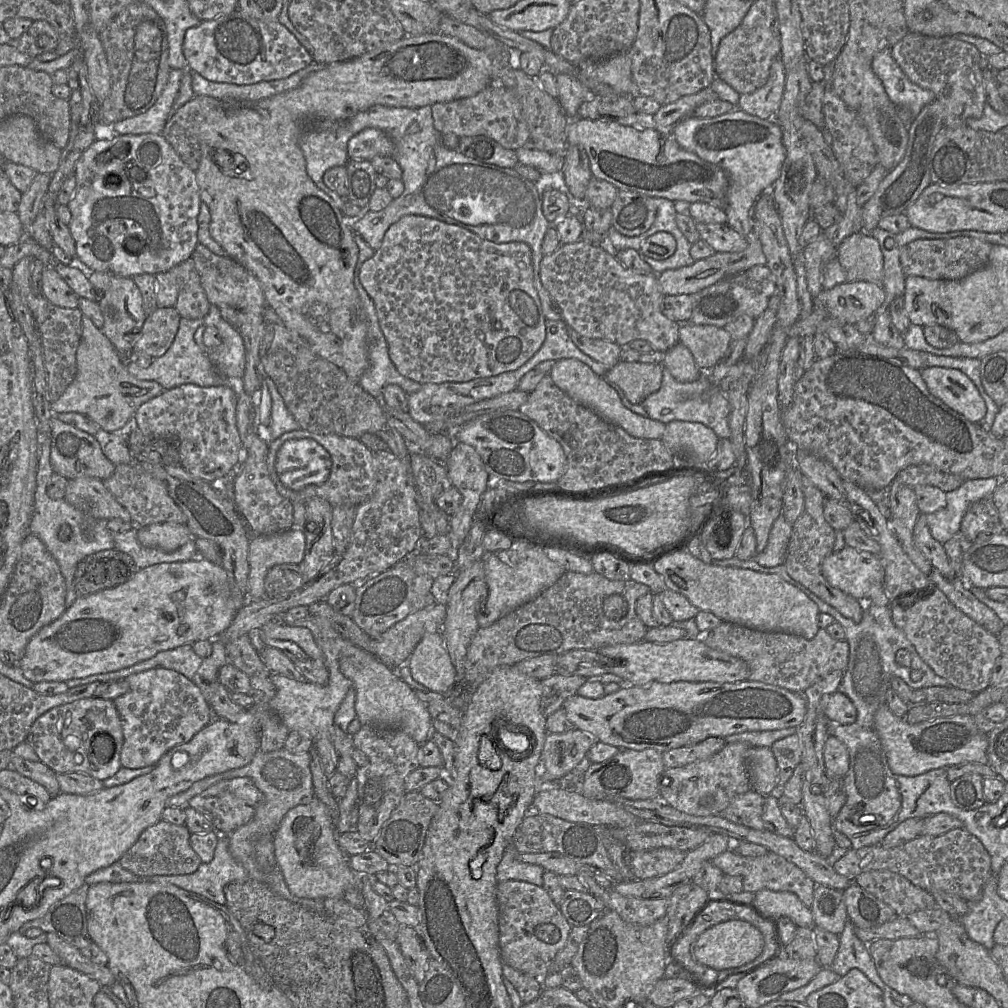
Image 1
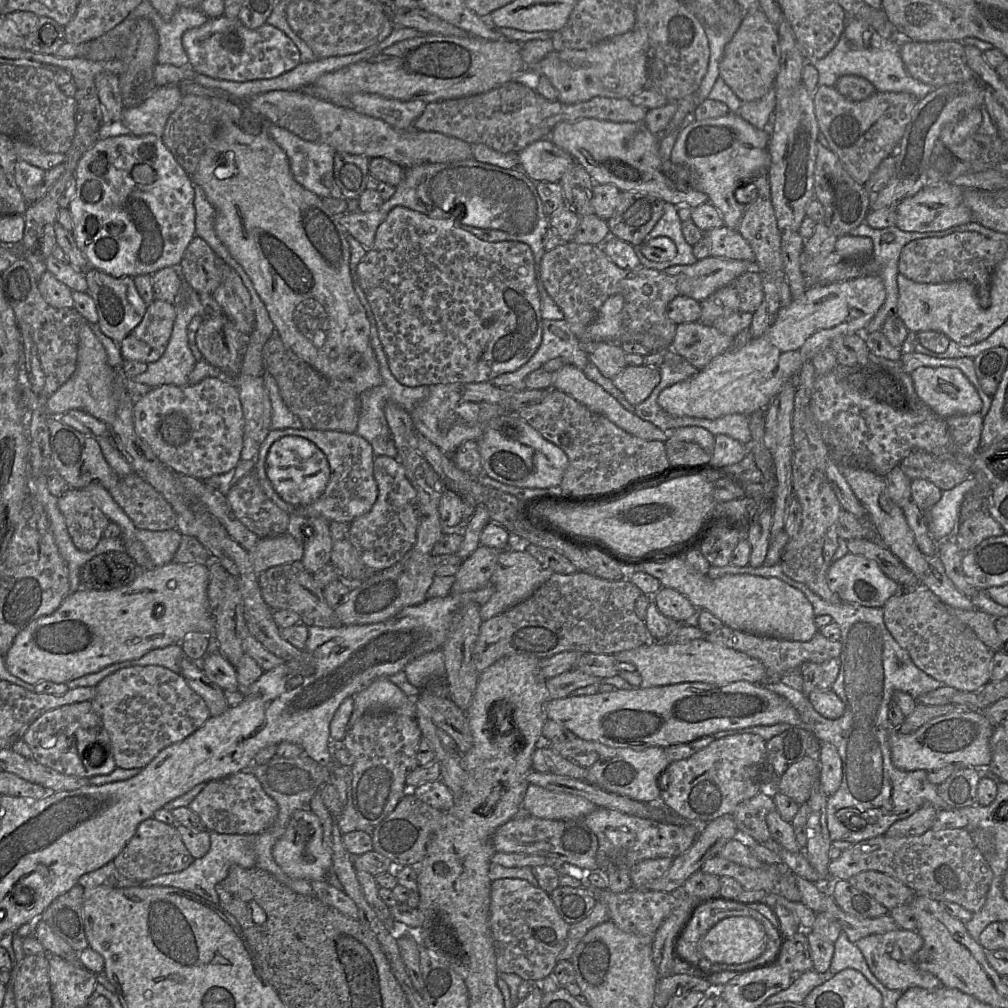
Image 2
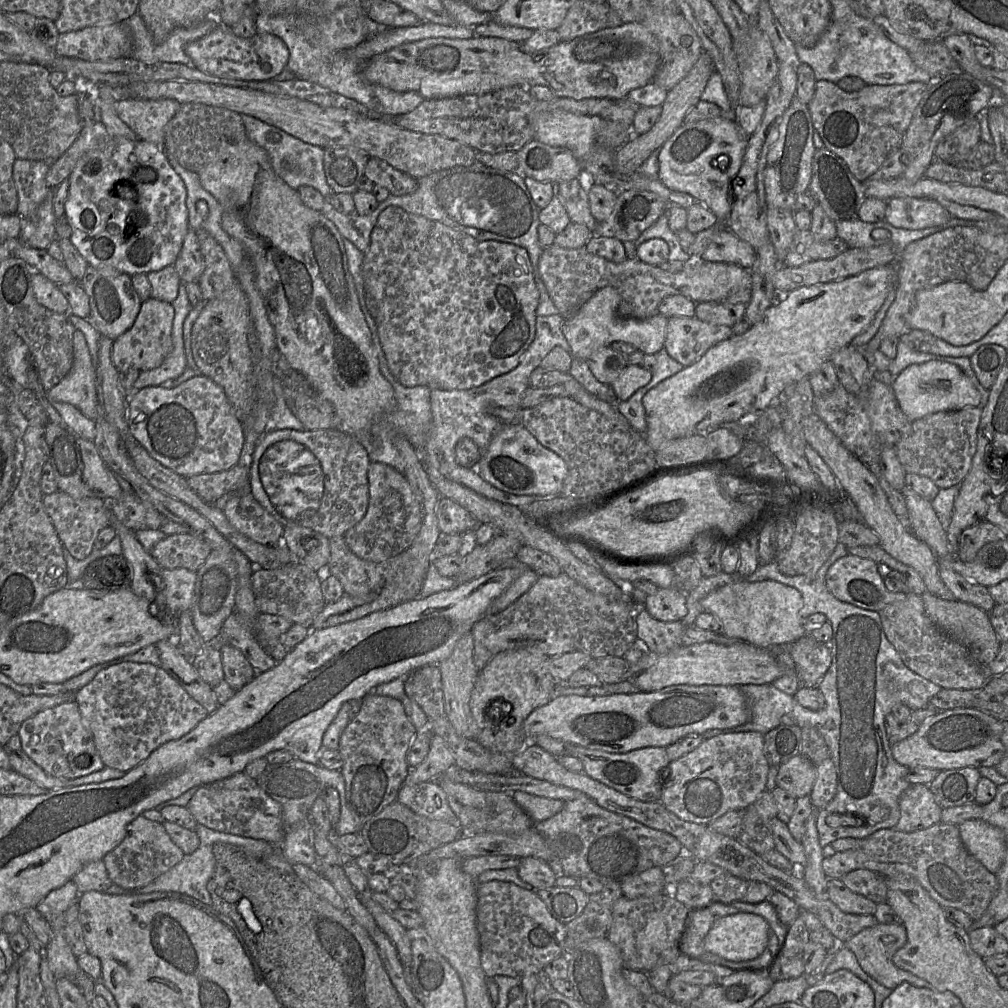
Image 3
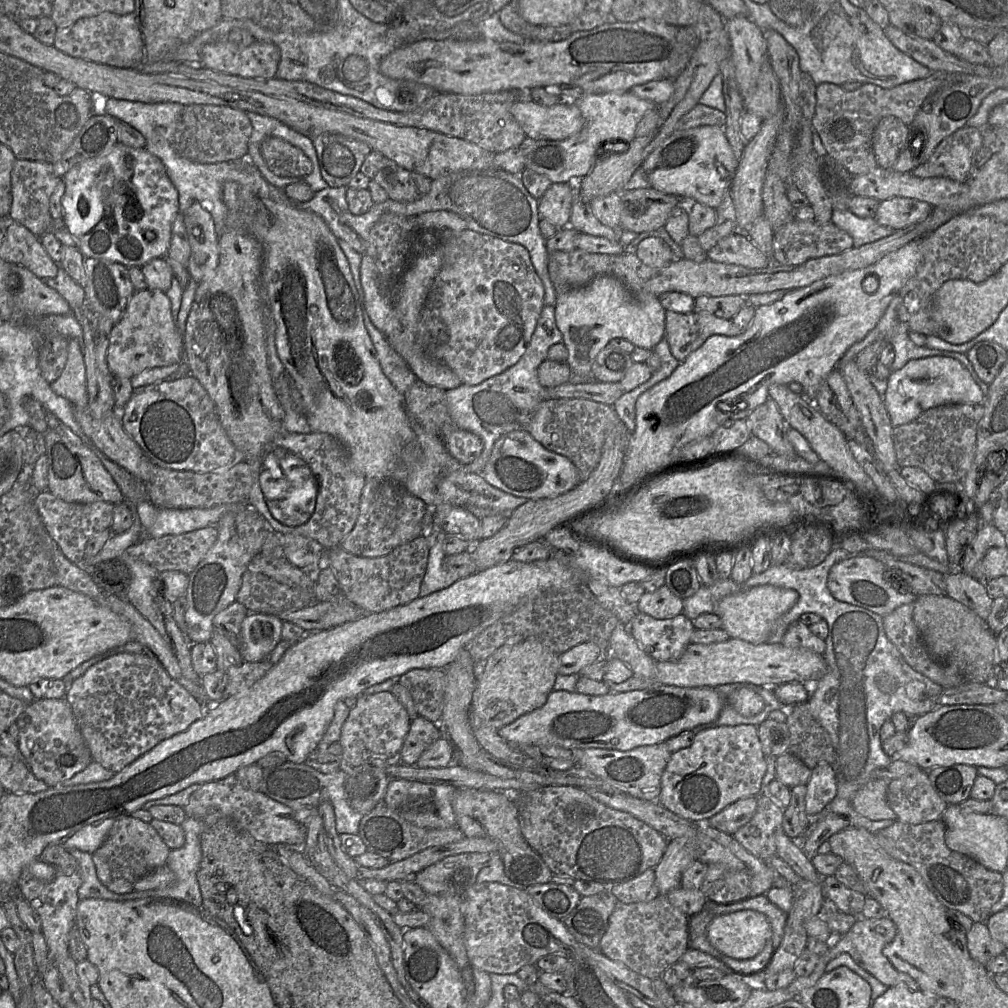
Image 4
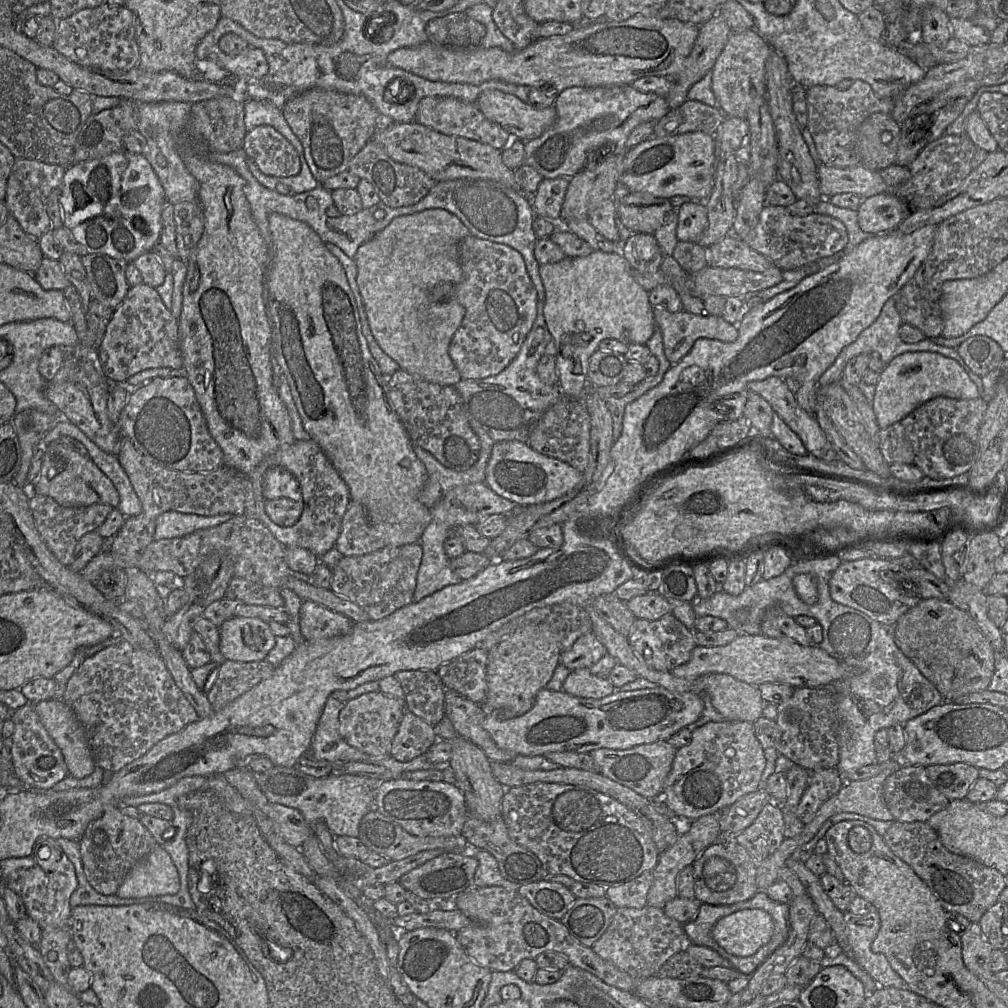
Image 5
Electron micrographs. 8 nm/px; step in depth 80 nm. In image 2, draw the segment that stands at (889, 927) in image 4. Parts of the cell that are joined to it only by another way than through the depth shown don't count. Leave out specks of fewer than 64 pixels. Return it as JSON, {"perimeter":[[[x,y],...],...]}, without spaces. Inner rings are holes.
{"perimeter":[[[896,929],[861,938],[854,944],[861,950],[871,972],[888,989],[905,991],[912,987],[924,989],[943,987],[935,975],[919,969],[912,961],[913,956],[923,946],[923,939],[917,931]]]}

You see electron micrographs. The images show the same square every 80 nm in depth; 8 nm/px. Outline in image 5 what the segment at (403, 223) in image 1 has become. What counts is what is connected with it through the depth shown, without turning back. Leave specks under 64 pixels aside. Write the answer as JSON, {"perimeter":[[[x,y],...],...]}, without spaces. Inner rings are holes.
{"perimeter":[[[471,234],[461,240],[459,256],[463,279],[450,287],[450,296],[463,305],[465,315],[450,342],[449,355],[462,379],[482,379],[499,374],[518,355],[537,315],[537,291],[523,256],[510,246]]]}

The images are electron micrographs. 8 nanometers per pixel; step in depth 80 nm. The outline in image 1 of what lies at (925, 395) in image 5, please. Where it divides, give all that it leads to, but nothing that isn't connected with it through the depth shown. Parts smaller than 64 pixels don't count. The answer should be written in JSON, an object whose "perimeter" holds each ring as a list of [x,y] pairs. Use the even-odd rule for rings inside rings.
{"perimeter":[[[926,367],[921,376],[929,391],[971,422],[980,423],[987,407],[972,380],[958,369]]]}

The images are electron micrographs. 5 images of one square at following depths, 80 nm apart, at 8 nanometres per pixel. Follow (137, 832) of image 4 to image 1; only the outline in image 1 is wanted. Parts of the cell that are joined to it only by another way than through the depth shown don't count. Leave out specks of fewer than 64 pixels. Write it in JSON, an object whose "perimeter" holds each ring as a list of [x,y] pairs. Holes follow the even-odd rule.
{"perimeter":[[[160,820],[146,828],[137,841],[119,859],[126,870],[139,876],[192,874],[202,863],[190,845],[191,832],[186,826],[178,826]]]}

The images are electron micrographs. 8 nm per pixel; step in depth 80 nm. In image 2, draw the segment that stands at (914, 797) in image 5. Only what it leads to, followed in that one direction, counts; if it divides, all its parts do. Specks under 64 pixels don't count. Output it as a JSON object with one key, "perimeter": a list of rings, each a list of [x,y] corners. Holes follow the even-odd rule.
{"perimeter":[[[925,803],[908,818],[895,822],[885,835],[889,837],[922,835],[932,828],[938,811],[932,804]]]}

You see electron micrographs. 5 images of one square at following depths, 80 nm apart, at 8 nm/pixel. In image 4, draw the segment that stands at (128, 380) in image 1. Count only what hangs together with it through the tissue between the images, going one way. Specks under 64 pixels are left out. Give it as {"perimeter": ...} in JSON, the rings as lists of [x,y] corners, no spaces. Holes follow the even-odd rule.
{"perimeter":[[[70,339],[65,367],[57,380],[50,384],[52,390],[68,399],[74,408],[88,408],[86,367],[81,343]]]}

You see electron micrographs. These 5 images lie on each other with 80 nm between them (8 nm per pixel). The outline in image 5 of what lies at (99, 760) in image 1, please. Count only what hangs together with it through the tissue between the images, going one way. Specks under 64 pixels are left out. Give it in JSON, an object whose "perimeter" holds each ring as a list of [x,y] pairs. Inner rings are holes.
{"perimeter":[[[32,703],[16,709],[12,716],[15,731],[10,738],[10,753],[14,775],[25,788],[52,789],[53,786],[68,776],[68,769],[63,754],[50,737]]]}

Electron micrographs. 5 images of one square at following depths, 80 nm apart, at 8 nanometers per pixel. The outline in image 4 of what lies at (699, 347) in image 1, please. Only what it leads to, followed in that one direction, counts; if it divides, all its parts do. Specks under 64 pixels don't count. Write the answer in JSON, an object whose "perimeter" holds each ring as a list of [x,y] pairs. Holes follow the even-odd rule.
{"perimeter":[[[665,312],[665,337],[674,358],[680,363],[713,335],[738,336],[744,330],[731,320],[705,313]]]}

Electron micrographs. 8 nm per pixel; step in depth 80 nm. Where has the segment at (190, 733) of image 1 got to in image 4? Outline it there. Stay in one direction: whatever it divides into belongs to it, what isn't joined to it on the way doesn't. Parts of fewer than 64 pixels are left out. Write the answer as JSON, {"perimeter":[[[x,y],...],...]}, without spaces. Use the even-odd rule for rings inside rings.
{"perimeter":[[[111,652],[108,657],[91,666],[71,683],[65,699],[72,708],[92,759],[115,774],[161,741],[187,730],[206,713],[205,703],[196,700],[169,676],[156,658],[146,653]]]}

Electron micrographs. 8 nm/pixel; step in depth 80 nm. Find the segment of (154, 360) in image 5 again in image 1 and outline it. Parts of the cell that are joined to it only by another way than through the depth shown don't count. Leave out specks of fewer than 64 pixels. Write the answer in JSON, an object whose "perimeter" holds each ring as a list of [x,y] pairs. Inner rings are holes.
{"perimeter":[[[158,307],[146,317],[132,351],[142,351],[154,359],[164,355],[175,339],[180,319],[175,307]]]}

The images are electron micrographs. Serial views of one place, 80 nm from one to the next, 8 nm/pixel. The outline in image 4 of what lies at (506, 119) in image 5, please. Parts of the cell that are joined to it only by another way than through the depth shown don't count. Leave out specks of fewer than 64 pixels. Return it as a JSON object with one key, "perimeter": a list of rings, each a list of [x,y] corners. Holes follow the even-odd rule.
{"perimeter":[[[520,97],[513,103],[510,111],[527,139],[564,140],[579,133],[585,124],[579,108],[574,103],[563,100],[551,106],[543,106],[533,102],[530,97]]]}

